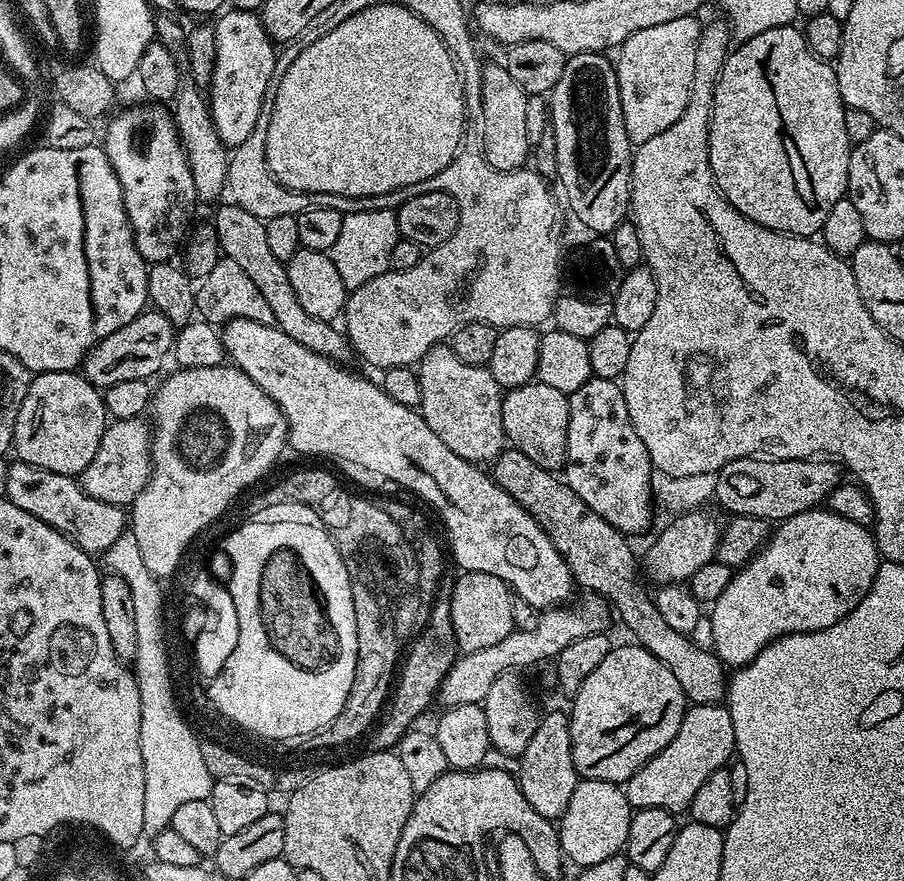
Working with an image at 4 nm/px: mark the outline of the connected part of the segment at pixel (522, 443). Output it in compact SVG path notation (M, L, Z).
M539 382L509 388L502 396L502 426L507 443L517 448L530 462L542 466L548 472L559 473L568 461L566 442L568 441L568 396L562 390L554 390Z

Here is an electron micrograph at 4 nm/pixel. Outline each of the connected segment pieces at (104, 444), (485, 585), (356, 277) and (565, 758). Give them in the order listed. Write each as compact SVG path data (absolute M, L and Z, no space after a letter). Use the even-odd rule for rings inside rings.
M143 419L112 420L102 434L102 442L98 442L98 454L94 454L94 462L79 473L78 479L84 493L107 504L131 505L137 494L146 486L152 475L152 441L150 428Z
M461 571L459 575L456 584L451 585L450 602L450 618L453 622L456 647L461 653L486 650L486 646L502 642L502 638L506 638L506 634L516 628L512 609L513 593L509 585L504 584L502 578L494 574Z
M391 208L345 214L342 218L342 231L330 253L345 286L349 290L361 288L366 282L370 282L370 278L378 278L389 271L392 266L390 254L394 254L394 246L401 238L398 218Z
M544 712L539 717L534 736L518 757L518 779L526 802L530 802L530 806L534 806L534 810L538 810L538 814L546 819L559 821L578 783L572 757L572 725L569 717L565 713L563 716L560 712Z

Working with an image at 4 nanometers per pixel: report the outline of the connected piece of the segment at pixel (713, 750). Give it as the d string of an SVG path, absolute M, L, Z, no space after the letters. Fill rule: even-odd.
M692 704L685 711L678 734L654 758L647 760L626 782L624 793L630 806L661 808L673 814L691 809L694 794L719 768L733 759L736 751L734 722L727 707L719 704Z

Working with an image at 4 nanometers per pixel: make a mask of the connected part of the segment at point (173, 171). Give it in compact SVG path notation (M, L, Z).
M143 103L125 112L117 111L107 121L108 133L102 147L120 179L138 254L142 254L149 265L167 264L175 257L172 256L175 252L177 255L181 251L189 235L188 223L192 220L192 211L198 207L198 199L173 113L159 103Z

